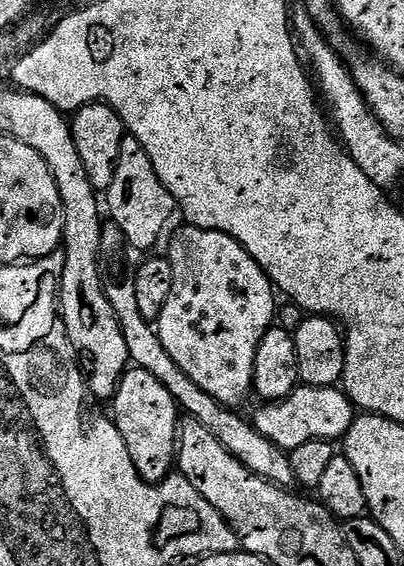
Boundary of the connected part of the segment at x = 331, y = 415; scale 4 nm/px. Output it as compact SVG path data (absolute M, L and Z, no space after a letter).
M300 386L293 394L289 394L289 398L267 402L262 407L263 409L253 416L255 429L265 438L269 438L269 442L284 450L314 440L342 441L349 428L353 426L357 415L355 405L339 386L333 388Z

